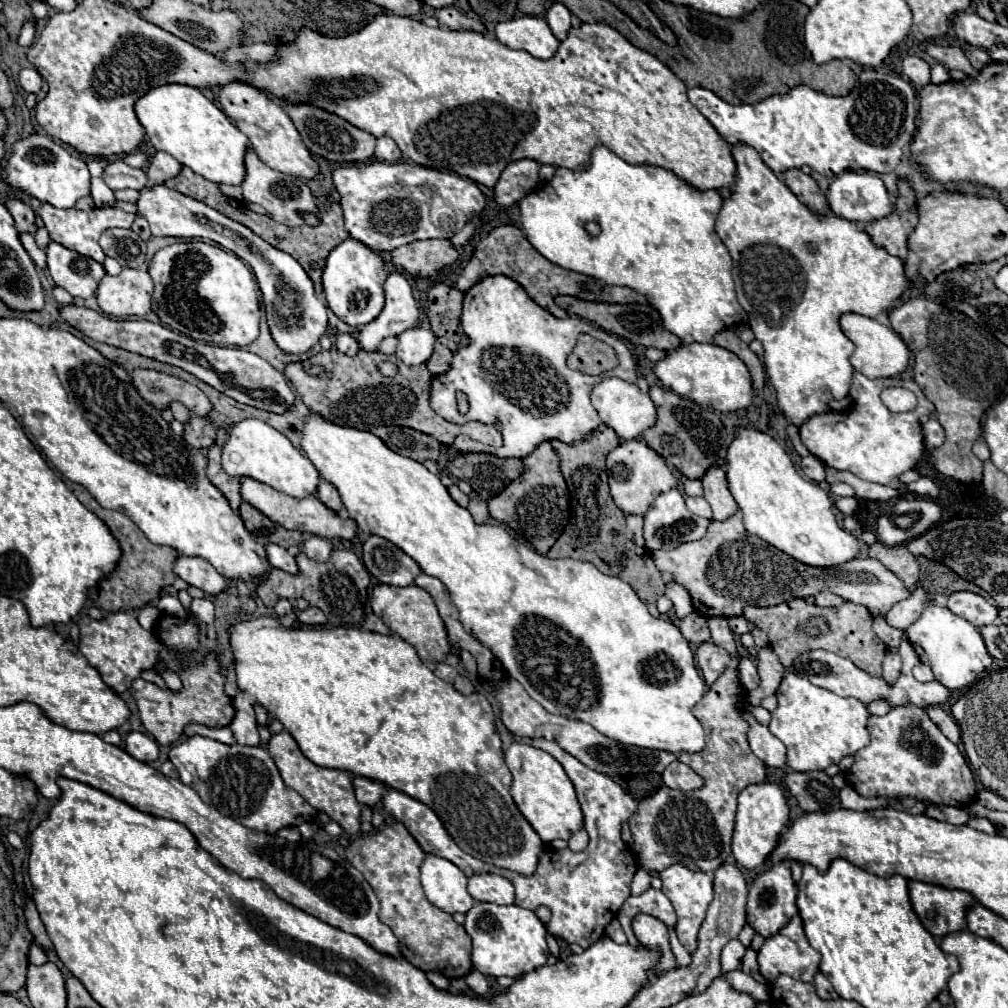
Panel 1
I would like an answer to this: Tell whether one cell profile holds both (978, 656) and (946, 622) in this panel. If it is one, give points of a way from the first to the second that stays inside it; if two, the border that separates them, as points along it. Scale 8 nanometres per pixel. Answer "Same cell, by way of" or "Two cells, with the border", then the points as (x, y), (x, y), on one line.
Same cell, by way of (965, 639)

